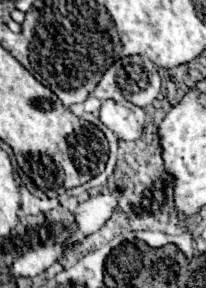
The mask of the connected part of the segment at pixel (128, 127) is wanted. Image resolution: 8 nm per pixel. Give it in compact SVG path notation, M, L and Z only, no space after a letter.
M104 100L100 108L100 120L120 140L136 140L142 136L144 110L134 104L118 104L114 100Z

